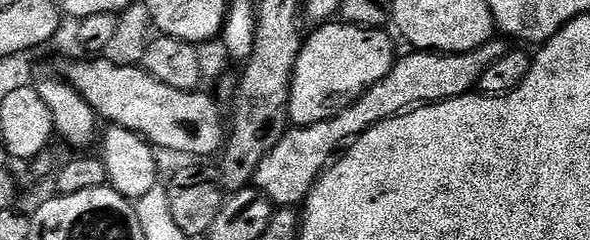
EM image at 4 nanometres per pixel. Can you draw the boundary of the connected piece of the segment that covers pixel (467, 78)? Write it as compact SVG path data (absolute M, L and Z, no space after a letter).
M493 40L474 48L468 54L408 52L405 58L403 55L392 65L392 70L382 81L371 86L354 104L338 112L338 116L322 120L313 126L292 126L286 131L282 140L274 144L270 156L266 156L262 164L258 164L255 189L261 190L270 199L273 207L299 207L337 155L370 128L380 122L397 118L399 114L415 107L445 102L473 93L480 85L482 72L486 72L486 68L490 68L494 60L502 60L502 56L508 54L510 46L507 41L504 42Z

